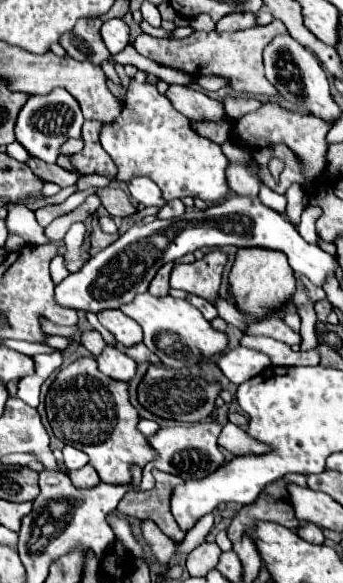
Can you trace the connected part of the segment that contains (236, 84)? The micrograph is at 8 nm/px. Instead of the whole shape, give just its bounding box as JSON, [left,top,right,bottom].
[134,20,288,96]

